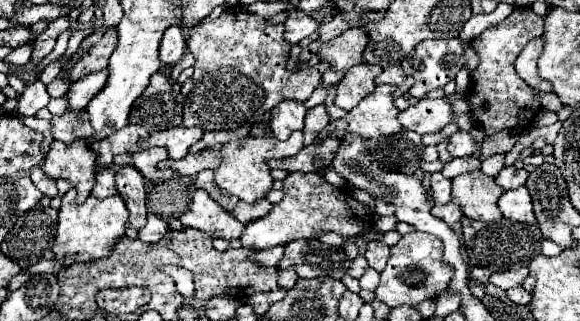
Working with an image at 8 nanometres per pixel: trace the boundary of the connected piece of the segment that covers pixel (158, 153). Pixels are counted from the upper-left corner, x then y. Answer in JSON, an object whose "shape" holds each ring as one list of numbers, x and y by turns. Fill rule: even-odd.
{"shape":[[151,147,139,153,121,153,115,157,117,165,133,165,139,173,143,173,145,179,159,183,159,181,167,181,173,177,171,169,159,169,157,163,167,159,167,149,161,147]]}

